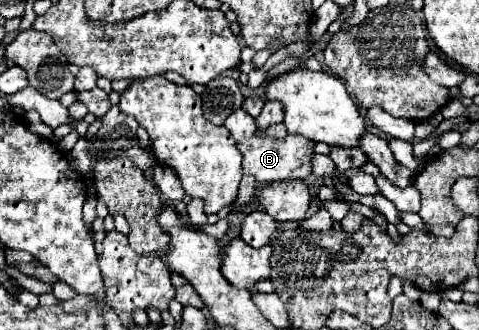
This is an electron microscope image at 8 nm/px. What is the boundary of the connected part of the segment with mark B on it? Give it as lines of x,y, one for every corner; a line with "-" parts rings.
287,135
283,139
277,137
251,137
237,145
243,153
243,175
253,175
259,185
267,185
273,181
287,181
287,179
305,179
311,173
311,155
313,155
313,141
301,135

